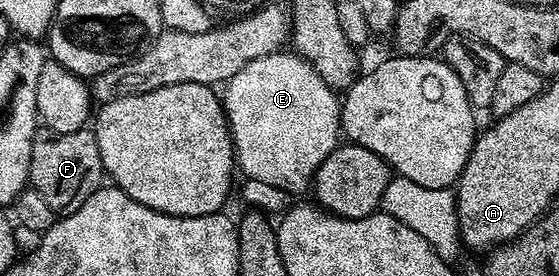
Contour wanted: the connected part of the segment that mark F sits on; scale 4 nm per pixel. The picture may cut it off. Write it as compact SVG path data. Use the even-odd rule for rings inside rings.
M85 127L73 134L48 131L34 139L34 151L30 151L30 185L38 191L38 195L42 195L42 199L46 199L46 203L50 203L50 211L60 217L69 217L74 211L78 211L82 203L86 203L86 199L90 199L90 195L101 188L103 181L100 180L105 180L105 177L102 155L98 151L98 139L91 128Z

